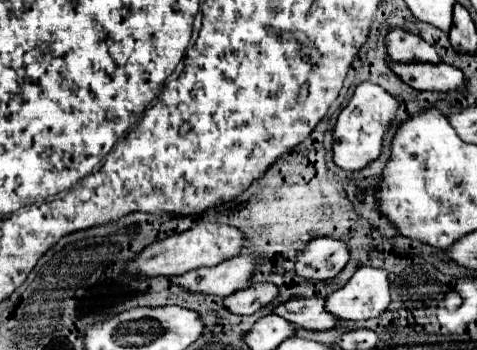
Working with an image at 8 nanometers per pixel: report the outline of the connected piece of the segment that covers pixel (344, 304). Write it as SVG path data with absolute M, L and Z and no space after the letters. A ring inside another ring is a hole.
M360 267L342 289L328 295L326 309L340 319L366 321L382 315L390 301L388 273L380 267Z

